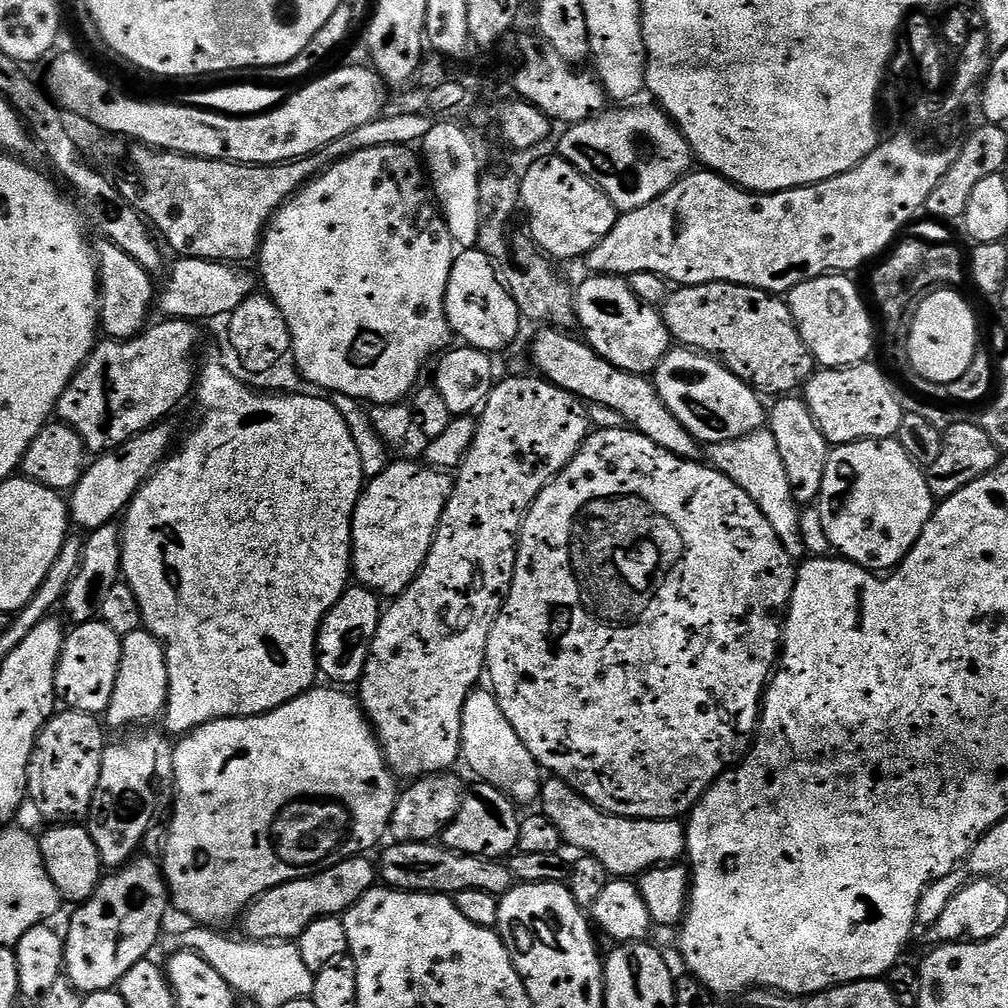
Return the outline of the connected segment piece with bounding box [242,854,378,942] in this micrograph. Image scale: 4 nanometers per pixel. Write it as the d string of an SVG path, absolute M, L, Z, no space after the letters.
M364 854L348 856L341 864L320 870L325 872L317 871L307 878L292 880L289 884L272 888L251 905L243 917L242 925L248 931L245 932L247 939L292 942L316 920L321 920L324 916L339 917L355 907L378 884L377 865L373 861L371 864L368 858Z

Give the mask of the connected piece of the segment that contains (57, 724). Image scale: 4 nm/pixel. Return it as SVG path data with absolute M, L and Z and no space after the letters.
M60 710L40 731L28 764L28 796L49 825L76 824L91 813L106 747L105 725L96 720L90 712Z

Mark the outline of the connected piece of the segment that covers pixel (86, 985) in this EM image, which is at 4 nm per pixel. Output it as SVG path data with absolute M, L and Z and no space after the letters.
M152 860L135 864L105 875L91 899L79 905L72 916L64 943L63 971L81 994L113 991L149 955L168 908L170 912L170 893L161 865Z

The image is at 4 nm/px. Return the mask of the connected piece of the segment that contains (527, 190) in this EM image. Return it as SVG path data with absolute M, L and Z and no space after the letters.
M552 154L549 160L536 160L528 168L528 173L520 180L520 198L522 208L528 211L532 219L531 239L541 253L547 254L553 261L572 260L575 256L587 257L588 252L616 225L618 209L612 204L607 194L596 187L587 176L583 176L570 162L561 160L559 155Z

